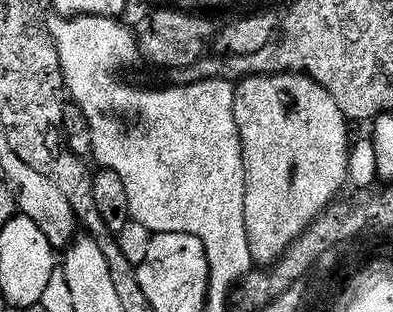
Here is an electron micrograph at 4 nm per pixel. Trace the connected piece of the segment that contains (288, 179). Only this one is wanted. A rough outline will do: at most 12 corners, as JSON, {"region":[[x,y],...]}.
{"region":[[312,77],[238,86],[252,262],[349,185],[347,116]]}

